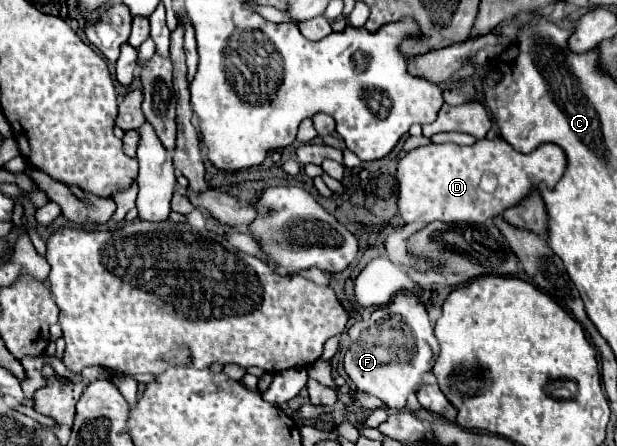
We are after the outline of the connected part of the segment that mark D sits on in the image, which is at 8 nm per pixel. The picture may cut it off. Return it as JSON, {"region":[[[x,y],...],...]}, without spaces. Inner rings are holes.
{"region":[[[495,138],[495,140],[477,140],[471,146],[457,146],[457,144],[429,144],[419,146],[411,152],[407,152],[399,164],[397,164],[397,182],[399,182],[399,194],[397,194],[397,214],[405,220],[405,224],[423,222],[429,224],[433,220],[441,222],[489,222],[493,216],[503,214],[505,210],[517,206],[523,202],[533,190],[539,188],[539,184],[545,184],[547,188],[553,188],[561,176],[565,174],[567,156],[561,146],[557,144],[541,144],[529,154],[517,152],[507,140]],[[485,172],[485,184],[493,184],[495,188],[487,192],[481,184]]]}

